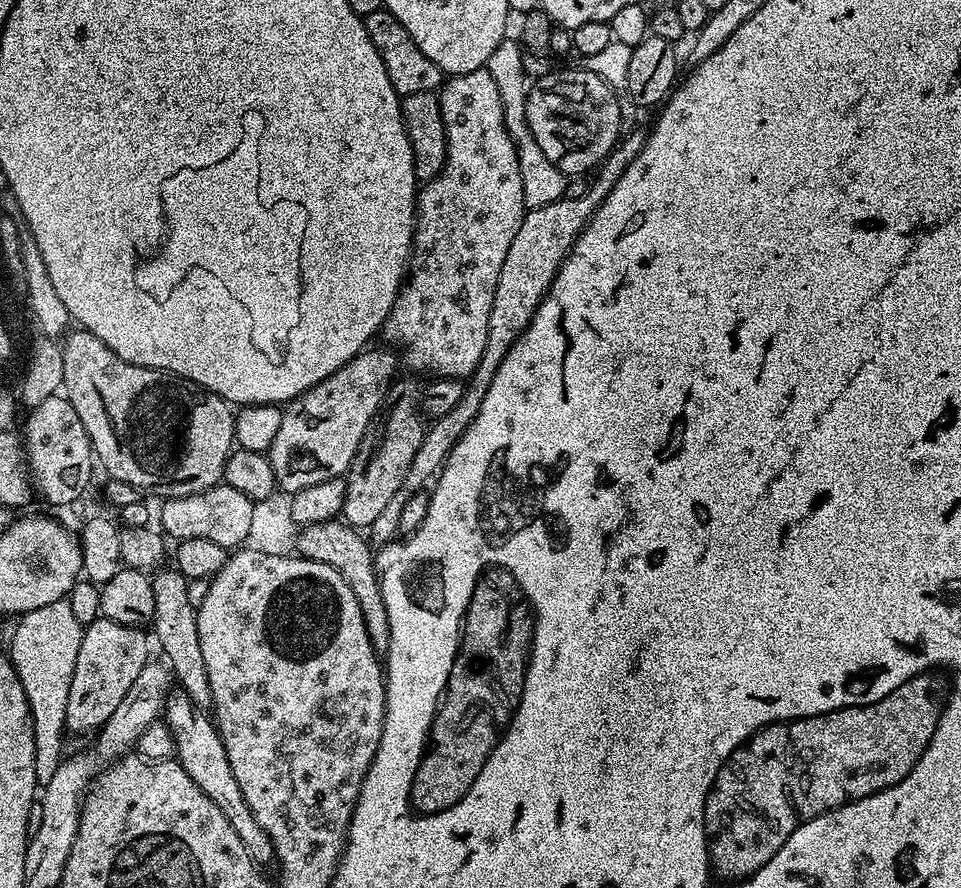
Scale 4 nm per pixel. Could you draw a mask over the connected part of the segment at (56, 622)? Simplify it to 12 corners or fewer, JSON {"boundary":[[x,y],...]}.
{"boundary":[[67,599],[16,622],[10,659],[32,711],[36,778],[62,761],[85,625]]}

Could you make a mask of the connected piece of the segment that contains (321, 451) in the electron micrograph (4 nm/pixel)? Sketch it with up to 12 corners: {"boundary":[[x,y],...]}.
{"boundary":[[358,353],[283,409],[285,493],[344,476],[397,355]]}

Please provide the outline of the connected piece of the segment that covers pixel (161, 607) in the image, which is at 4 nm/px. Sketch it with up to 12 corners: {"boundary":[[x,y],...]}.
{"boundary":[[152,581],[151,629],[197,709],[212,707],[189,581]]}

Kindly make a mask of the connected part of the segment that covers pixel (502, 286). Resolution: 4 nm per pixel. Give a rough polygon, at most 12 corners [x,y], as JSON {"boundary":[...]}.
{"boundary":[[617,141],[590,188],[525,211],[502,264],[486,350],[425,431],[401,491],[421,492],[477,416],[509,346],[580,232],[641,152]]}

